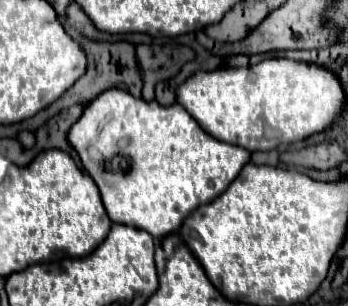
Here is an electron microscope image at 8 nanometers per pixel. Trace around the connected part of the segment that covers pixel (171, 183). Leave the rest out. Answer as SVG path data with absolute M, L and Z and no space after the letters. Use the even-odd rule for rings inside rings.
M108 89L100 93L92 103L88 103L82 117L72 125L68 141L80 155L88 175L98 185L112 223L144 229L152 237L166 237L170 233L176 233L182 221L196 207L210 203L224 189L228 189L230 181L234 181L240 169L250 161L250 151L210 137L194 121L194 117L182 109L182 105L174 103L170 107L162 107L156 101L148 103L144 99L136 99L122 89Z

